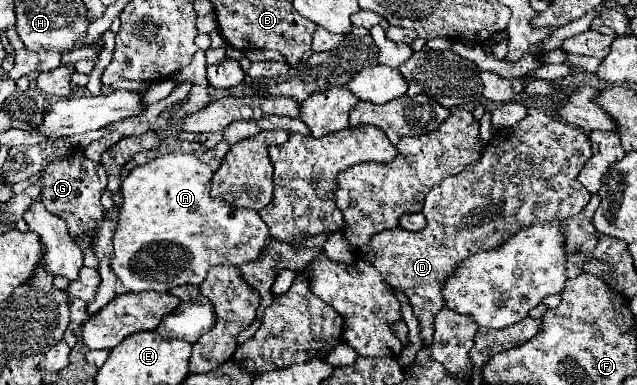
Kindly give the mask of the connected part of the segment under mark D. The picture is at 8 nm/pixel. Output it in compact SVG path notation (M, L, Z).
M530 107L528 117L524 117L520 123L516 123L508 131L494 133L494 139L488 143L478 163L472 163L458 175L452 175L432 187L432 191L426 195L422 211L428 221L422 231L408 233L402 227L380 231L378 235L374 235L374 239L370 239L370 245L362 247L360 257L380 271L394 295L398 291L406 295L420 323L420 337L424 345L430 345L434 339L434 315L444 307L442 289L446 285L446 279L454 273L454 269L458 269L458 263L470 259L476 253L500 247L502 243L506 243L506 239L522 231L522 227L532 227L534 223L546 221L566 221L568 217L574 217L576 211L582 211L586 207L586 203L590 201L590 191L586 191L586 187L582 187L576 177L590 155L592 143L582 129L556 121L544 111Z

